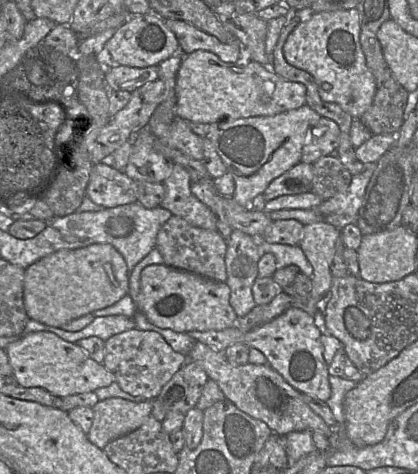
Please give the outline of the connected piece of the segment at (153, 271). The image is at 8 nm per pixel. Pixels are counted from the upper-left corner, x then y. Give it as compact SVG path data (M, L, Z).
M165 264L149 265L141 273L138 310L163 329L182 333L223 330L235 326L238 318L230 304L230 292L226 282L213 281Z

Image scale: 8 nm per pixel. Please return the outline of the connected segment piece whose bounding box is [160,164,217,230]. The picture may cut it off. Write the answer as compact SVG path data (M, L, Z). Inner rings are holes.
M173 164L171 173L163 184L166 192L160 207L183 218L192 226L217 230L215 216L209 207L193 195L191 177L185 168Z

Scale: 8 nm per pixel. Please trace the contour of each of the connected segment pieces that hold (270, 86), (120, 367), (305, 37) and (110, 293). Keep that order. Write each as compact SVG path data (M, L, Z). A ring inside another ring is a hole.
M196 50L184 56L176 76L175 93L176 116L193 123L212 124L256 116L273 116L306 104L306 87L302 83L285 80L274 73L269 66L263 66L245 57L235 63L227 63L205 50Z
M134 328L106 341L103 365L115 375L123 391L143 400L155 400L185 360L186 355L176 352L161 334Z
M357 8L313 13L289 34L283 54L290 65L314 78L323 101L338 104L355 119L360 119L371 106L376 81L367 67L360 43L360 13Z
M111 244L62 249L25 269L24 305L30 319L61 328L66 323L110 307L129 293L127 263Z

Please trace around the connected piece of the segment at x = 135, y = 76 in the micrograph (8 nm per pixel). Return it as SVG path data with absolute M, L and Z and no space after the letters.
M111 64L107 67L106 84L110 91L133 92L144 84L159 79L158 66L135 68Z

